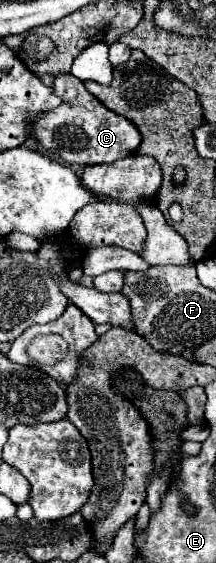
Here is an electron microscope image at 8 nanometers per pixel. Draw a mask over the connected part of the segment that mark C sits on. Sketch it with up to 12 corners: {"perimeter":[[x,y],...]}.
{"perimeter":[[71,73],[63,103],[27,133],[65,165],[107,165],[137,151],[137,127]]}

